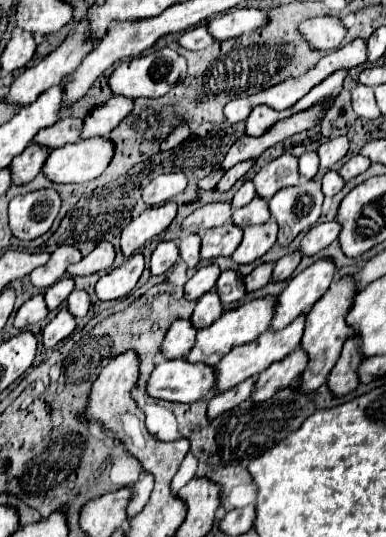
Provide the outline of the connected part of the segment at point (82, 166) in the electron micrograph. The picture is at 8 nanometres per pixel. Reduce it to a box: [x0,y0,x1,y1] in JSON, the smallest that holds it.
[43,137,115,183]

